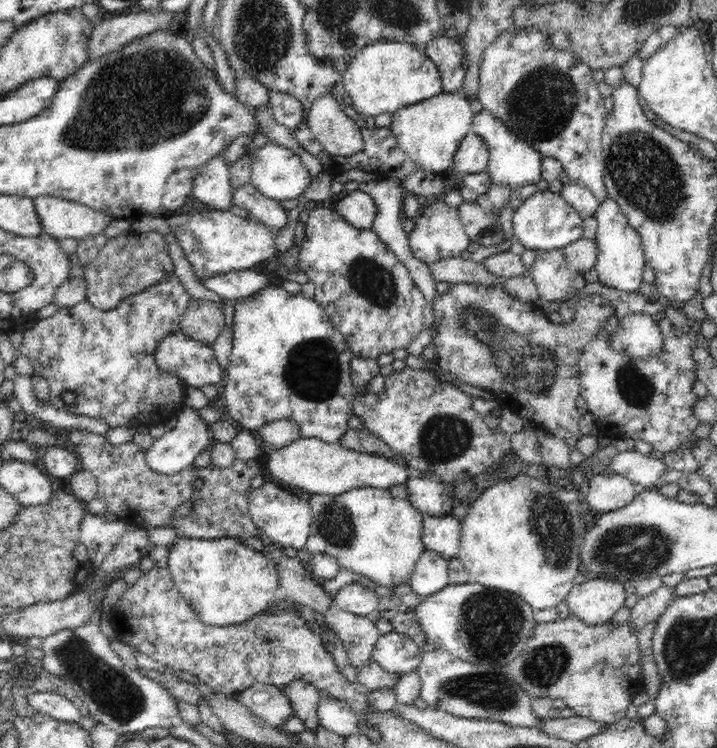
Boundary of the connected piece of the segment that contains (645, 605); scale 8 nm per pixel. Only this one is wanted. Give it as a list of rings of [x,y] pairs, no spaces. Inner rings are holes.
[[[662,585],[650,594],[640,597],[629,617],[633,630],[638,634],[648,622],[657,618],[666,610],[666,607],[678,596],[674,596],[673,588]]]

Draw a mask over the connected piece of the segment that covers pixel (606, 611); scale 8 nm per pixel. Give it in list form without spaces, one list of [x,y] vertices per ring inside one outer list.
[[[598,576],[588,577],[587,582],[574,585],[564,602],[572,615],[588,626],[600,626],[612,620],[628,596],[624,582]]]

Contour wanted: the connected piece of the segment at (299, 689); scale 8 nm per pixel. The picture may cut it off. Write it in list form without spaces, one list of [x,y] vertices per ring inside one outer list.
[[[294,680],[290,686],[284,686],[281,690],[288,697],[293,714],[303,720],[306,729],[314,732],[320,727],[317,715],[318,702],[323,695],[320,690],[304,680]]]

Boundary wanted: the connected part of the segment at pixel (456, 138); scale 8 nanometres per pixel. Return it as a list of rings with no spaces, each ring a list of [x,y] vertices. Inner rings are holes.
[[[442,92],[426,101],[396,110],[391,116],[390,129],[397,138],[398,146],[418,168],[446,175],[462,138],[471,131],[473,115],[468,100],[459,92]]]

